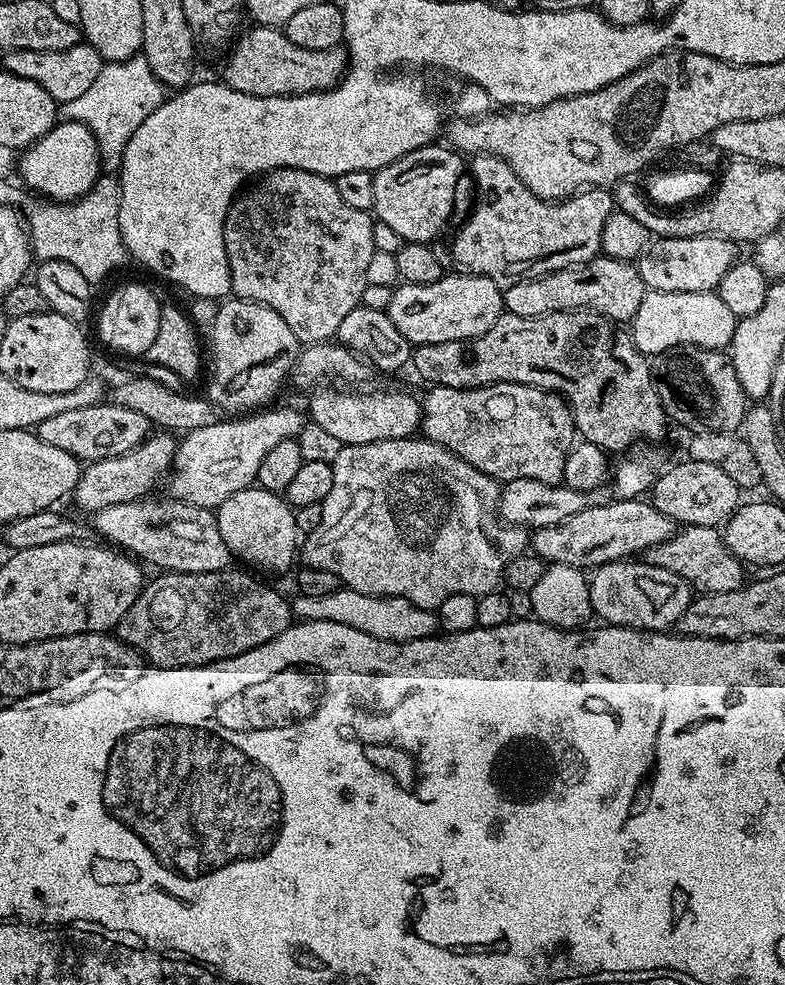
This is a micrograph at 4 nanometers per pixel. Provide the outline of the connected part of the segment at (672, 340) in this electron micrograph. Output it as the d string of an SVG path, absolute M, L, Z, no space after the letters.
M645 291L642 306L632 315L630 335L634 346L645 357L656 358L682 347L727 349L734 338L737 316L730 314L719 291L653 292Z

